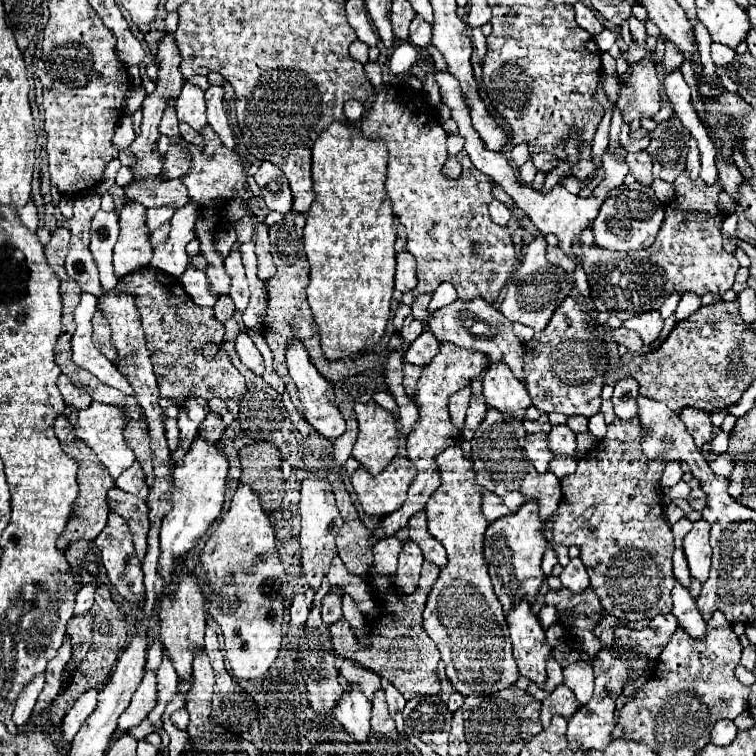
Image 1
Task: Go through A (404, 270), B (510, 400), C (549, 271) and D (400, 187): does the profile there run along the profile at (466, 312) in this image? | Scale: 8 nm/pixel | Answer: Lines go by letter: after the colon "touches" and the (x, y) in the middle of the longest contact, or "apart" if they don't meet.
A: apart
B: touches (510, 370)
C: touches (505, 316)
D: touches (475, 298)

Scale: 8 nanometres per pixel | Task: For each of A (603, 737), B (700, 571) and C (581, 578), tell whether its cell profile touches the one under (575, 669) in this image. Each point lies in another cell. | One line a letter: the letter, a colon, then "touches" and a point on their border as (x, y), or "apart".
A: touches (593, 685)
B: apart
C: apart

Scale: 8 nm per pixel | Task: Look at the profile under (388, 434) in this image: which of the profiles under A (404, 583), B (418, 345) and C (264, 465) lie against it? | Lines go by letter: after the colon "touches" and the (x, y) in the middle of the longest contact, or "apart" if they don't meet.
A: apart
B: apart
C: apart

